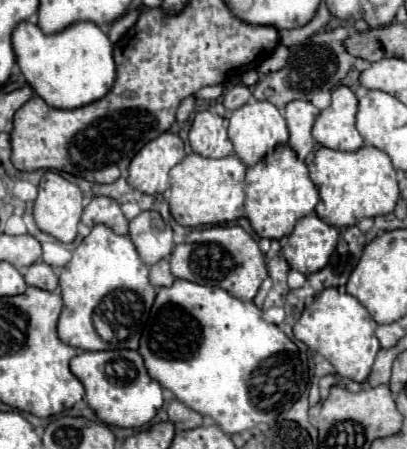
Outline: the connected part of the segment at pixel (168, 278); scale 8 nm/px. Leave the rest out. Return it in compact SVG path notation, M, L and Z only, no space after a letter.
M161 259L159 263L155 263L155 265L151 267L149 281L151 281L155 287L169 287L169 285L173 285L175 277L173 277L171 271L169 271L169 261L167 261L167 259Z

